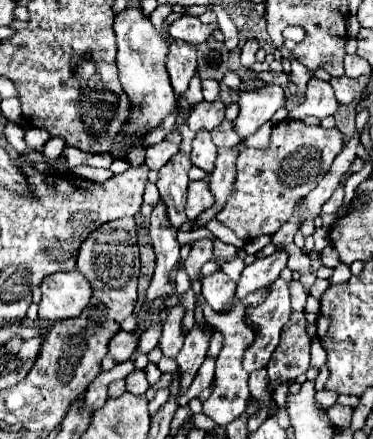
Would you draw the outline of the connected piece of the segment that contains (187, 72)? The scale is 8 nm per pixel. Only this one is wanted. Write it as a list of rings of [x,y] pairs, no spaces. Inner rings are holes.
[[[170,38],[170,52],[166,56],[166,70],[176,94],[184,94],[196,72],[196,48],[182,40]]]

